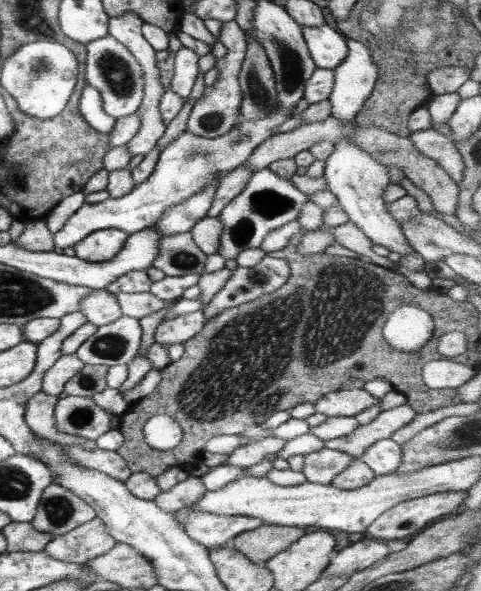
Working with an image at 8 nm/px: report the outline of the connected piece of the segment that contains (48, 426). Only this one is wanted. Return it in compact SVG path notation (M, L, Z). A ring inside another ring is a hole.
M37 392L30 397L26 405L26 425L38 436L64 446L78 446L84 450L96 450L94 440L60 433L54 421L55 406L59 398L45 392Z

